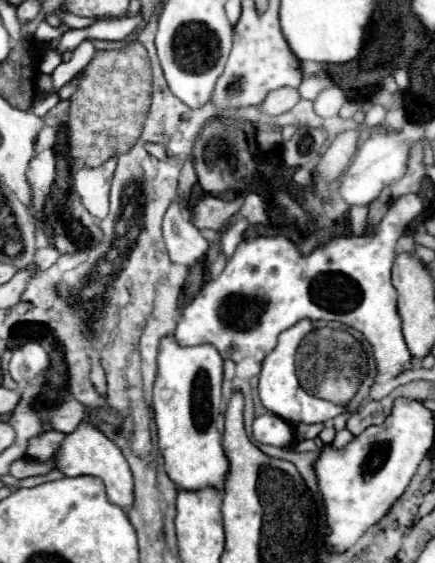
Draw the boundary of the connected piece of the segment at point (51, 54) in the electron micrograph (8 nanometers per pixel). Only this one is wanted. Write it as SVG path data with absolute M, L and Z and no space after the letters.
M45 49L39 59L39 69L41 69L41 73L51 75L59 63L61 63L61 55L55 49Z

